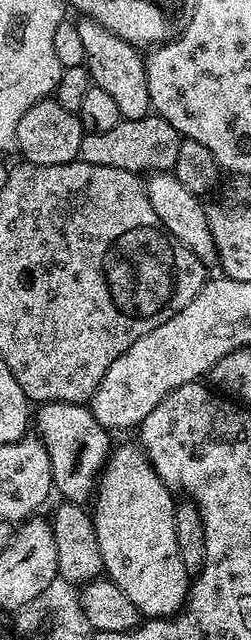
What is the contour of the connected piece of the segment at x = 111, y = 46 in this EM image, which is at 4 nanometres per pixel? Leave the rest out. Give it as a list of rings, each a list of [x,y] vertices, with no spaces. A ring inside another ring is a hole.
[[[82,17],[77,20],[77,24],[80,29],[80,42],[84,45],[84,65],[90,71],[93,86],[104,89],[104,93],[116,100],[123,119],[139,119],[151,114],[143,52],[128,41],[116,37],[116,33],[104,29],[104,25],[100,25],[95,19]]]

